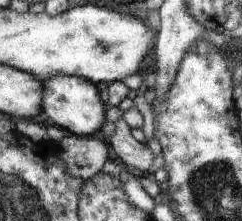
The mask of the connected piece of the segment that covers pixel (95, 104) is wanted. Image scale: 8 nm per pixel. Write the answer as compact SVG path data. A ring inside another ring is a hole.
M78 76L54 77L43 80L45 86L43 111L59 128L79 136L96 136L96 131L102 127L102 103L96 87Z

